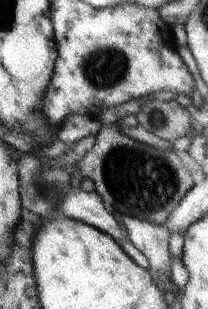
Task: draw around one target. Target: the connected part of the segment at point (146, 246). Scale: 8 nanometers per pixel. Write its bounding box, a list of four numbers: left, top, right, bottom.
[122,215,173,281]

